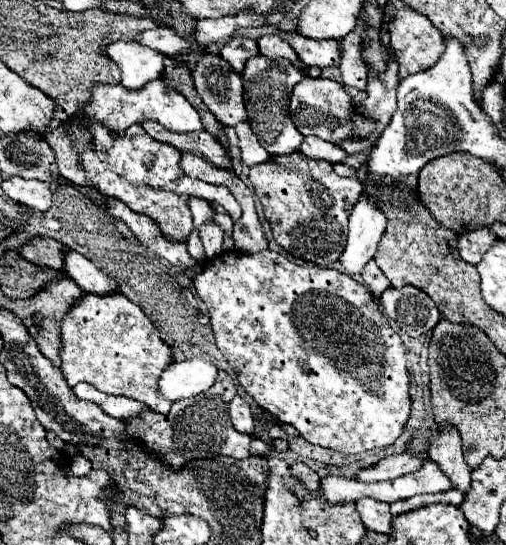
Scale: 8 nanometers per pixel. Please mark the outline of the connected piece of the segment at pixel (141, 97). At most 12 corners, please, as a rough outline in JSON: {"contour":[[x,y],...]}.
{"contour":[[162,79],[130,91],[96,83],[70,115],[72,149],[92,147],[84,121],[114,137],[158,121],[176,133],[204,129],[198,111]]}

